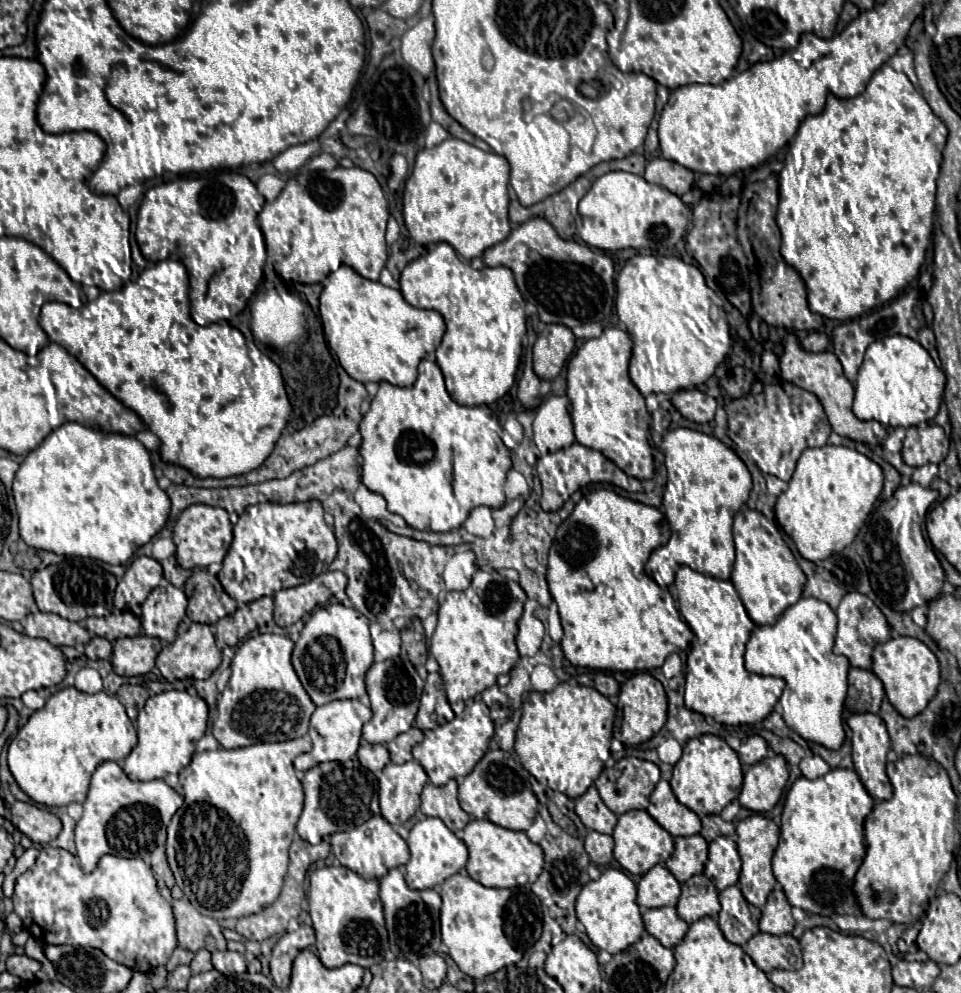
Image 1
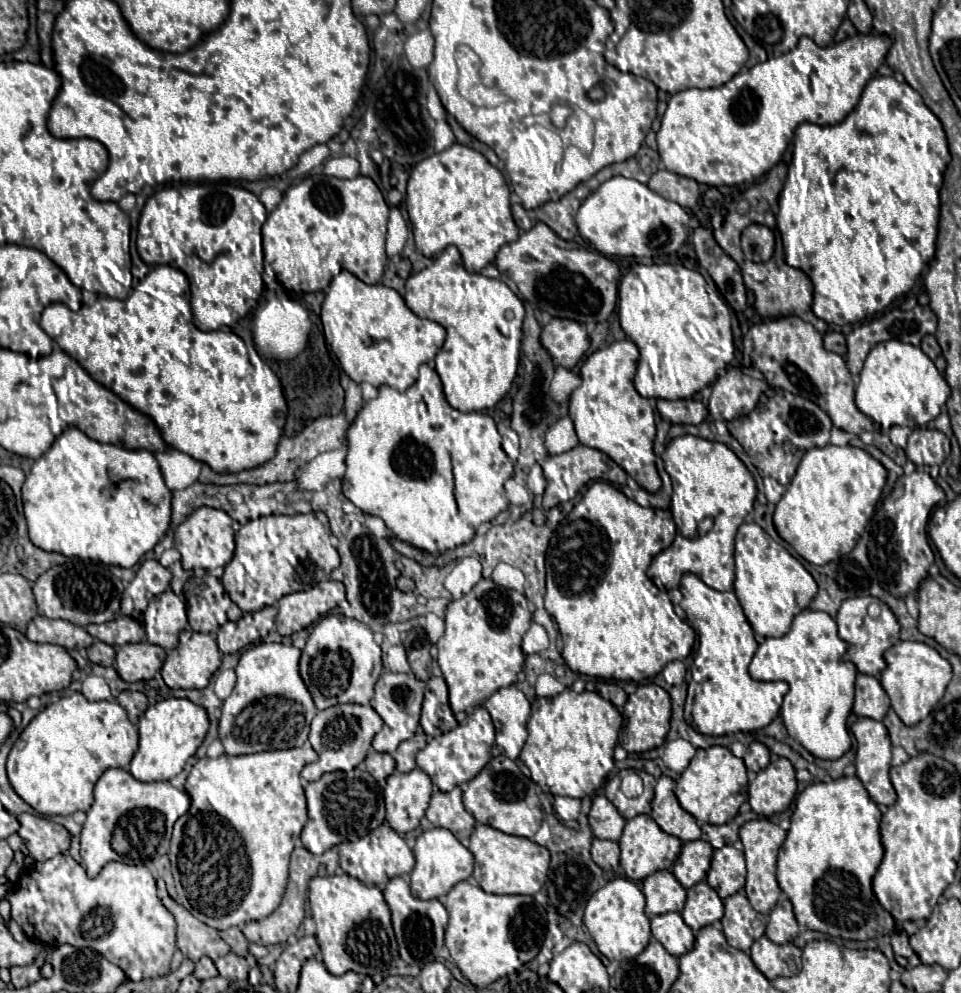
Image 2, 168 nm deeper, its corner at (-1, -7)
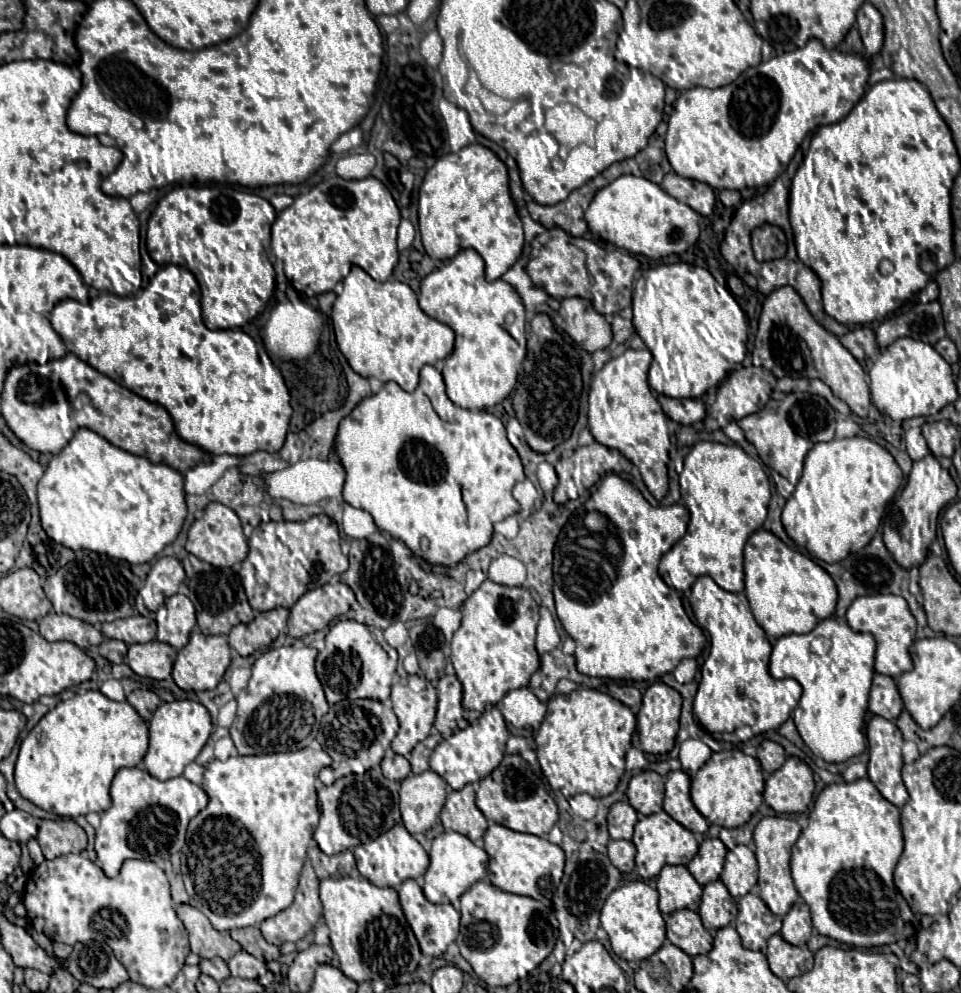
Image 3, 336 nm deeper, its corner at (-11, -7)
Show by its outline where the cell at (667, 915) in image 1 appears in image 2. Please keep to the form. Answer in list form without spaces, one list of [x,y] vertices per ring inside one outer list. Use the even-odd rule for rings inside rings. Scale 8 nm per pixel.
[[[679,912],[655,916],[651,920],[651,934],[673,956],[681,956],[681,954],[689,952],[693,948],[693,942],[695,942],[693,930],[683,922]]]

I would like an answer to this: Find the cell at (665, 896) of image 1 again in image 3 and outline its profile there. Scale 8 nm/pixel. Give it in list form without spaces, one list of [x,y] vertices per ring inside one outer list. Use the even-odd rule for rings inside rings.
[[[663,866],[657,876],[659,910],[663,914],[687,908],[697,910],[701,900],[701,886],[685,866]]]

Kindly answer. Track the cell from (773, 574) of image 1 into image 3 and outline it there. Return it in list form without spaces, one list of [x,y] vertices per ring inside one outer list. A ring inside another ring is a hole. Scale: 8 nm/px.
[[[763,528],[755,530],[745,544],[745,594],[757,624],[771,638],[811,632],[819,620],[835,612],[837,604],[837,588],[831,576]]]

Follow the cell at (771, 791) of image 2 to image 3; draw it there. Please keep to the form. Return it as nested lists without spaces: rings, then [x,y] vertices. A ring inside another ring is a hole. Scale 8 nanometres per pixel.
[[[789,756],[765,782],[765,802],[777,814],[795,814],[807,810],[815,792],[811,768],[797,756]]]

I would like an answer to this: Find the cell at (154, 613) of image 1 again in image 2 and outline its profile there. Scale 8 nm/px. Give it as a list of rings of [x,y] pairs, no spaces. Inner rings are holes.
[[[171,590],[155,596],[145,610],[145,632],[151,644],[171,650],[177,646],[179,632],[187,628],[187,607]]]

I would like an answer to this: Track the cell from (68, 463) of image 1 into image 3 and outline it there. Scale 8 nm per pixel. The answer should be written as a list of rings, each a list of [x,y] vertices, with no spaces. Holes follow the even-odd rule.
[[[79,428],[73,440],[51,458],[37,486],[41,526],[51,540],[71,550],[93,550],[129,564],[151,562],[171,544],[187,516],[183,476],[167,464],[153,464],[143,456],[125,452],[89,428]]]

